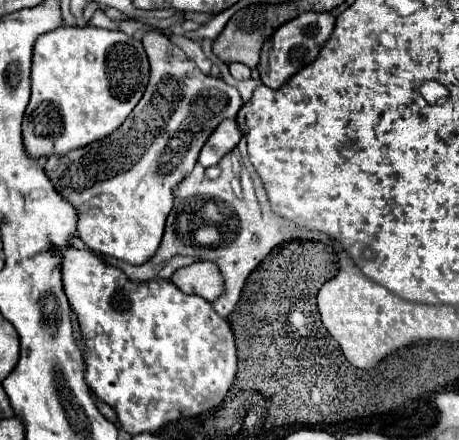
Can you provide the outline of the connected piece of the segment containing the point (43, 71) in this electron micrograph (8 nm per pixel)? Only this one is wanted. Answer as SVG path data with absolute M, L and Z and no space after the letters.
M57 27L55 31L49 31L49 33L43 33L37 37L35 45L33 45L33 69L31 69L31 101L27 105L27 111L25 111L25 119L23 119L23 139L25 139L25 149L31 157L39 159L39 157L49 157L53 153L57 155L65 155L67 151L73 151L73 149L79 149L79 147L85 147L97 139L103 139L107 137L109 133L113 133L125 119L127 115L133 111L133 107L139 103L145 87L147 87L147 81L149 81L149 59L145 55L145 49L141 45L139 39L135 37L129 37L127 33L123 31L109 31L109 29L99 29L99 27Z

